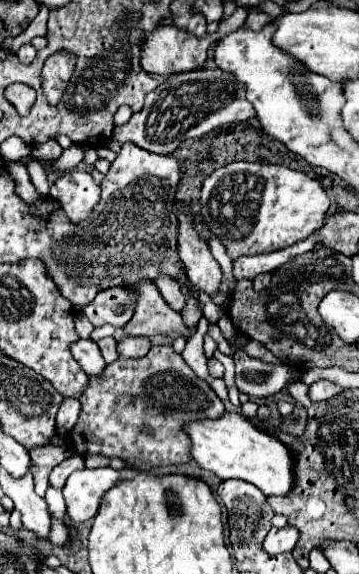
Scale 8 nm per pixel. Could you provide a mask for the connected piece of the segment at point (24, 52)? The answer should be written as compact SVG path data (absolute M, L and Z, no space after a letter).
M26 43L26 45L22 45L20 49L18 49L18 59L20 59L20 63L24 63L24 65L30 65L32 61L34 61L34 57L36 57L36 49L30 45L30 43Z

